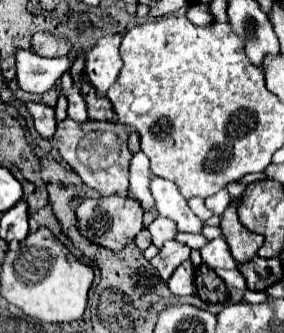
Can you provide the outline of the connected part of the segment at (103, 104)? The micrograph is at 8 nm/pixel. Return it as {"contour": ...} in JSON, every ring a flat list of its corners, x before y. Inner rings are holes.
{"contour":[[82,79,80,81,80,89,82,89,82,97,88,105,88,117,96,119,96,121,116,121,116,113,112,111,112,105,106,97,98,97,98,93,94,93,94,87]]}

